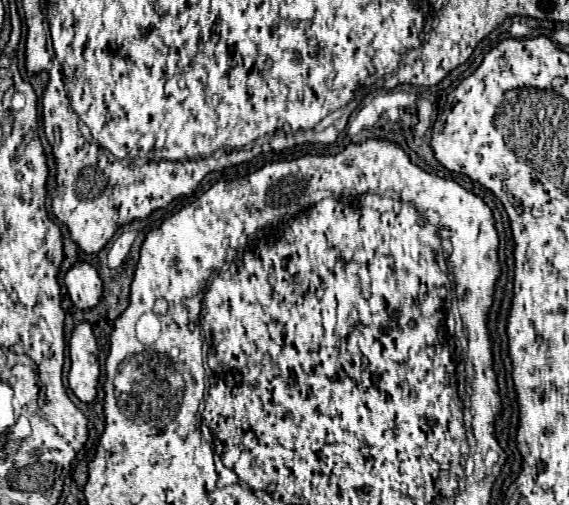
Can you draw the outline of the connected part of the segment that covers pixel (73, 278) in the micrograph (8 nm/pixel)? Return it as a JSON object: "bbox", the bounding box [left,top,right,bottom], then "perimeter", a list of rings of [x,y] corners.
{"bbox":[64,261,102,309],"perimeter":[[[78,261],[66,271],[64,285],[70,293],[72,303],[78,309],[90,309],[102,297],[102,279],[98,277],[96,269],[86,261]]]}

